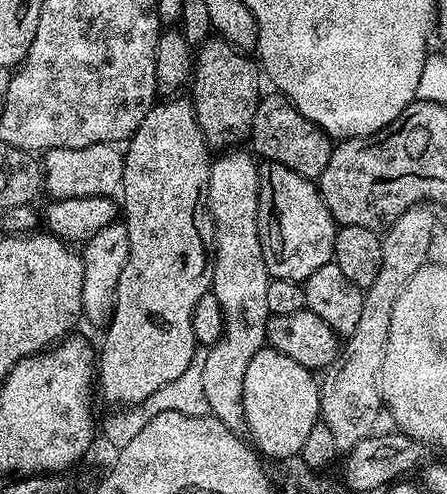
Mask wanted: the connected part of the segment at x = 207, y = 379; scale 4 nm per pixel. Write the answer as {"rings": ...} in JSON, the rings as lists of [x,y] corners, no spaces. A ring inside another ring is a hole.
{"rings":[[[224,152],[220,159],[211,163],[208,171],[208,213],[214,223],[214,257],[212,260],[212,289],[210,293],[218,300],[224,318],[224,329],[220,339],[207,347],[202,366],[203,391],[206,394],[211,417],[217,418],[226,428],[237,432],[245,429],[244,405],[242,404],[242,380],[246,376],[246,364],[254,360],[259,350],[265,349],[267,322],[266,284],[270,277],[266,260],[262,256],[262,240],[258,232],[258,184],[260,171],[258,162],[251,153]]]}

